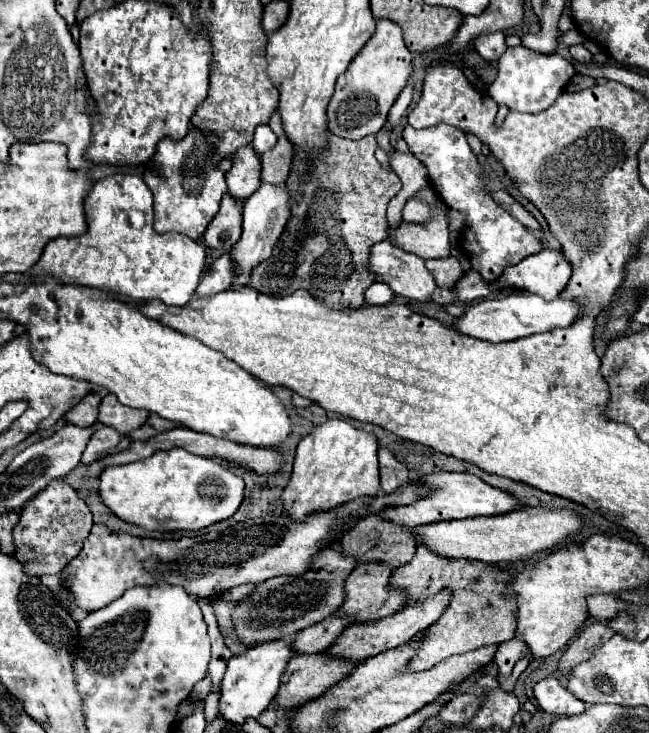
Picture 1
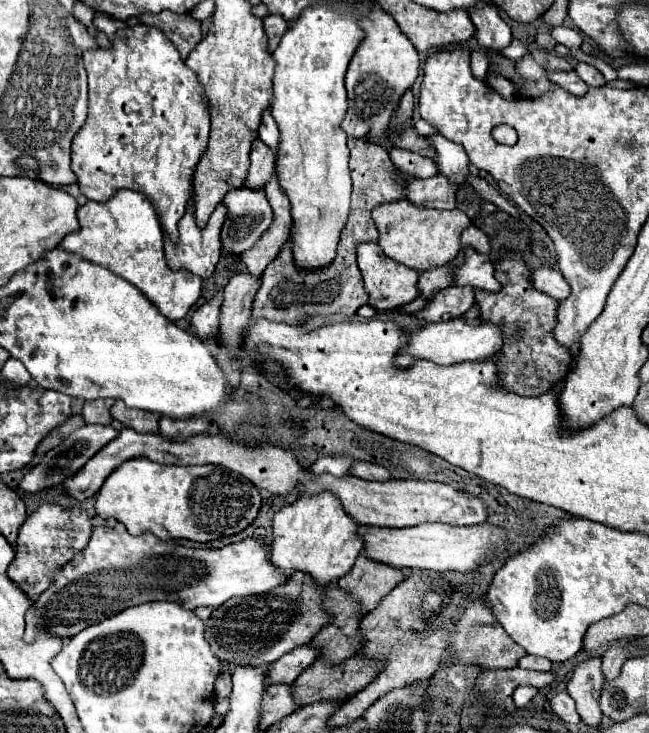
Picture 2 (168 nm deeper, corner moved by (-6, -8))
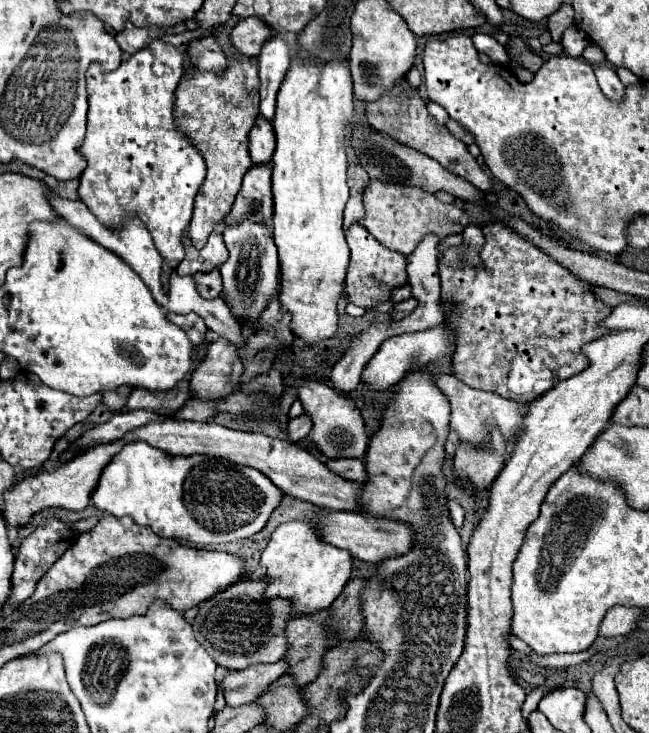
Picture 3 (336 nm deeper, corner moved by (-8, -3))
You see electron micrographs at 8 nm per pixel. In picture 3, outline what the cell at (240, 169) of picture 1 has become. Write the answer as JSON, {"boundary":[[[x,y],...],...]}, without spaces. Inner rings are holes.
{"boundary":[[[258,117],[252,131],[250,131],[250,157],[254,165],[266,165],[272,161],[276,147],[274,129],[264,117]]]}

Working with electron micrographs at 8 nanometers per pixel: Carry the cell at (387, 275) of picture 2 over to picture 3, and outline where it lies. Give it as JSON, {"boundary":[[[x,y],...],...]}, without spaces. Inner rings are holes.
{"boundary":[[[352,225],[348,229],[346,241],[350,245],[350,267],[348,267],[348,275],[346,275],[346,293],[348,293],[348,301],[354,305],[360,305],[364,309],[374,309],[380,303],[390,301],[392,291],[398,287],[404,287],[408,283],[408,275],[406,275],[406,257],[384,249],[384,245],[380,245],[366,227],[362,225]]]}

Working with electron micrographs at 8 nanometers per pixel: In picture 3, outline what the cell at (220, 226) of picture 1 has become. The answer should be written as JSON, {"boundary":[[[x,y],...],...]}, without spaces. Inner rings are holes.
{"boundary":[[[254,165],[246,175],[242,189],[226,215],[226,225],[238,225],[242,221],[252,223],[268,223],[274,213],[274,197],[272,197],[272,185],[270,185],[270,173],[272,165]]]}

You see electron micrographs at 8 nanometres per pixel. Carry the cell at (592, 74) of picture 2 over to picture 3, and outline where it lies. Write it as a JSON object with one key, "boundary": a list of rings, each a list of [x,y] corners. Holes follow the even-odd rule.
{"boundary":[[[596,65],[594,67],[594,75],[596,75],[598,85],[600,85],[600,89],[602,89],[604,95],[608,95],[610,99],[618,99],[618,101],[622,99],[624,85],[622,85],[622,81],[618,79],[618,75],[616,75],[616,71],[612,67],[608,67],[608,65]]]}

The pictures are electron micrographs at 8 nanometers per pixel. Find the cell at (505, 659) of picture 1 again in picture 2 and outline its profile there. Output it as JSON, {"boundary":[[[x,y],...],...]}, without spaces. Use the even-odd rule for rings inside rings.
{"boundary":[[[524,656],[520,662],[518,662],[520,668],[528,668],[528,670],[548,672],[552,669],[552,662],[544,657],[540,656]]]}

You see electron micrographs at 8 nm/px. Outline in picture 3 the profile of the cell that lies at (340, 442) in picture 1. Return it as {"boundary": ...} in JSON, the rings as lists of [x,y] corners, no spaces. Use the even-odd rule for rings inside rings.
{"boundary":[[[320,513],[312,519],[292,519],[278,525],[260,559],[260,565],[266,567],[266,579],[270,581],[266,597],[280,595],[290,599],[294,603],[294,615],[308,615],[330,607],[352,575],[352,553],[328,545],[318,531],[316,517],[320,517]]]}

